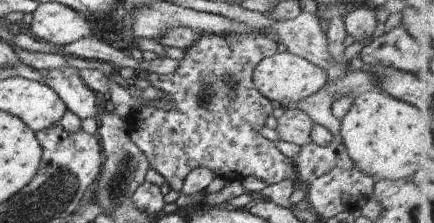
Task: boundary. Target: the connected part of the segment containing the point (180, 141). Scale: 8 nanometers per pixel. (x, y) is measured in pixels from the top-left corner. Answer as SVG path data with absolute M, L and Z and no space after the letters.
M203 34L190 49L185 50L185 58L180 61L173 74L162 75L149 71L141 73L155 88L166 93L160 100L172 100L175 109L164 111L149 105L125 112L126 118L130 119L129 136L146 156L149 168L163 176L171 190L181 191L187 175L199 167L207 167L213 174L229 182L251 176L269 186L284 179L294 181L297 178L293 159L287 158L273 142L259 133L260 127L265 126L265 117L273 114L276 104L258 93L252 79L253 71L263 59L277 53L278 45L275 40L263 36Z

